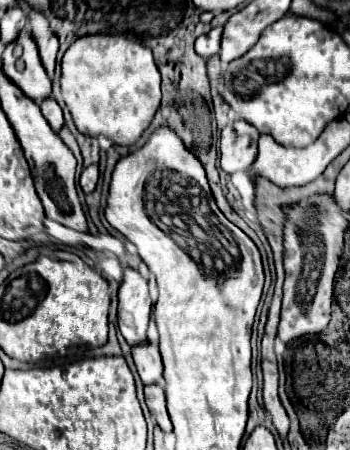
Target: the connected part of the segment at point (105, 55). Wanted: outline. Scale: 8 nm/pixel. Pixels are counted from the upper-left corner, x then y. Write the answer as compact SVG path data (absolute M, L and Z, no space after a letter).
M93 33L75 39L61 61L61 93L75 127L83 135L107 135L113 143L131 145L149 127L161 101L161 75L153 53L125 35Z

